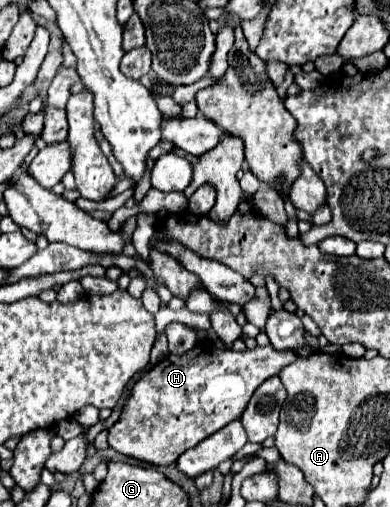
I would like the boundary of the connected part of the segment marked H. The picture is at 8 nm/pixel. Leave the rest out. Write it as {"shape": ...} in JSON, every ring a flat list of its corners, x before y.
{"shape":[[209,341,197,343,185,355,167,355,133,385,131,397,127,399,119,421,109,429,109,445,123,455,147,461,151,465,171,465,183,451,199,445,203,439,207,439,227,423,239,419,261,381,277,375,285,365,293,363,295,359,299,359,299,355,293,349,277,351,267,345,245,349,239,353,233,349,225,351]]}

